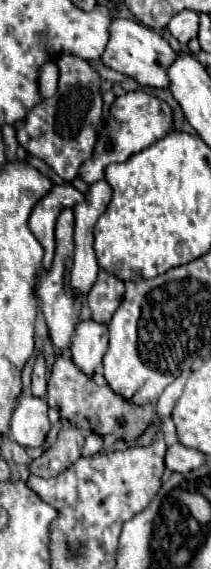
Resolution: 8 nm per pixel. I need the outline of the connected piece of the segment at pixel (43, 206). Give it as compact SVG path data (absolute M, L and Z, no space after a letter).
M72 184L54 186L32 210L30 214L30 230L38 238L44 248L44 270L50 270L54 260L54 226L60 210L74 208L84 202L84 194L80 194Z

